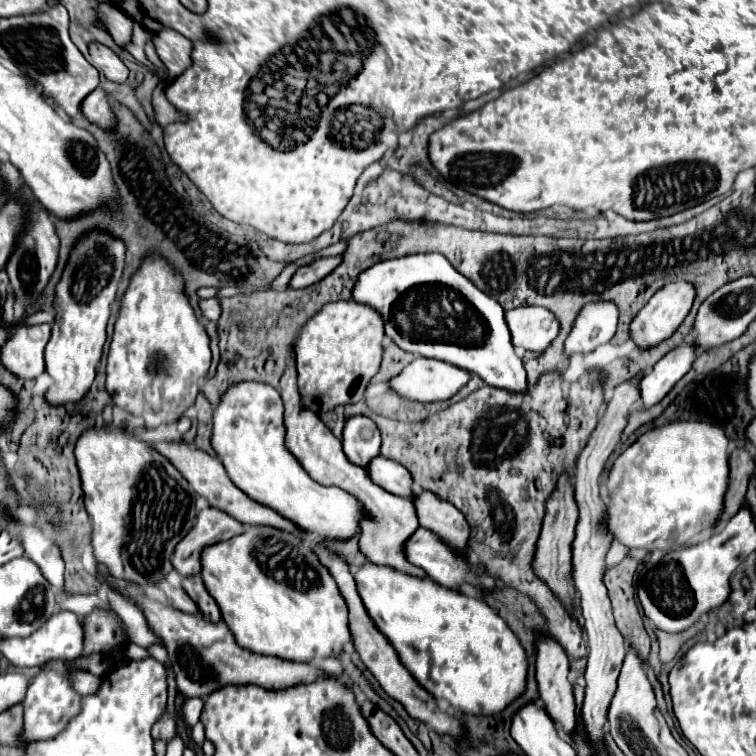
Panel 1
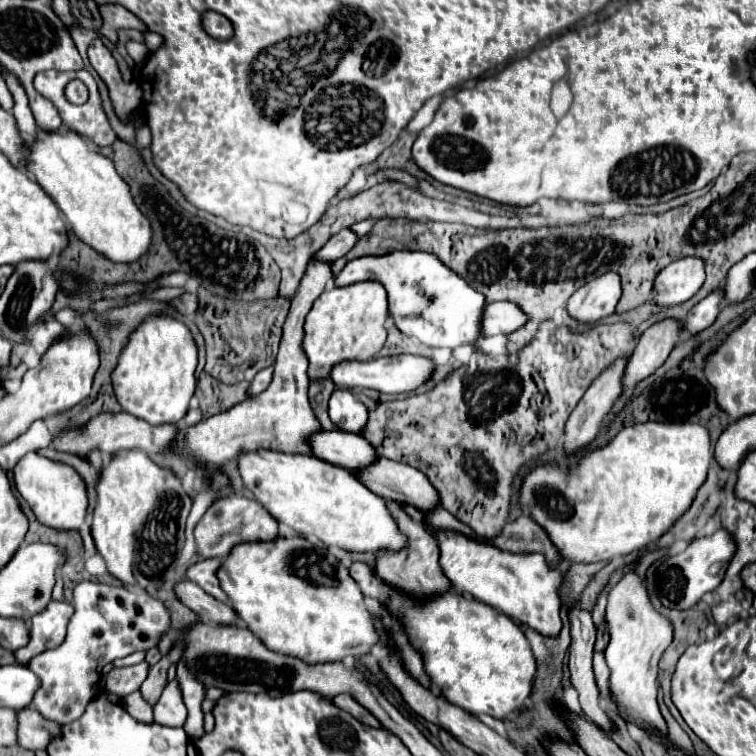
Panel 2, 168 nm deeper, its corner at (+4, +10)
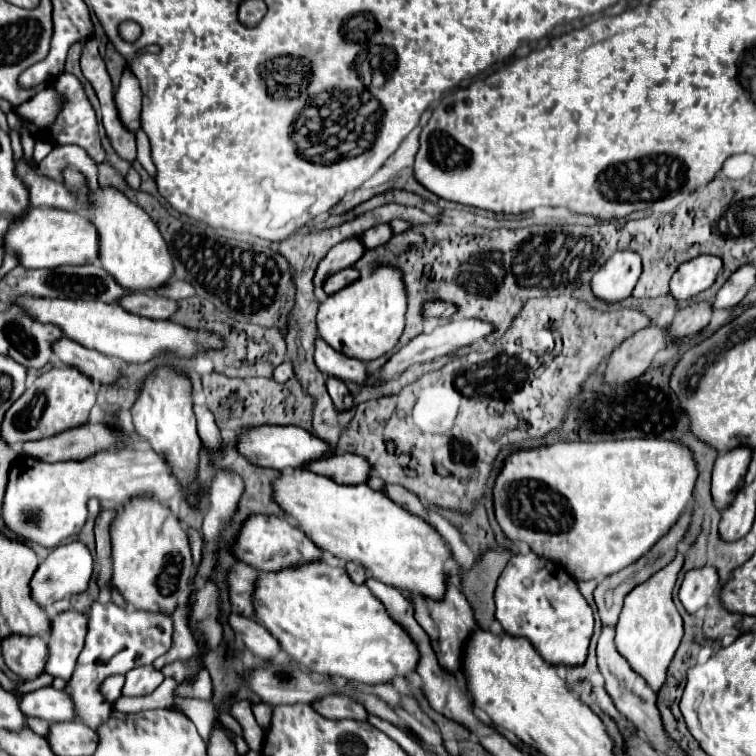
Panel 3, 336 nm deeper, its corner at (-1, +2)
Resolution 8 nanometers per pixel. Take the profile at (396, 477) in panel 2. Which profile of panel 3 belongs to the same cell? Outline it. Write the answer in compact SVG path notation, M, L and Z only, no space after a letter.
M329 454L319 460L311 460L303 466L315 474L327 476L339 484L361 484L371 474L365 458L357 458L357 454Z

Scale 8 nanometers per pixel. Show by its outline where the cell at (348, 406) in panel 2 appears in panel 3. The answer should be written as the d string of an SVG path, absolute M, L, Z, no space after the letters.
M329 376L327 378L327 382L325 382L325 386L327 386L327 392L329 392L329 396L333 398L333 402L335 402L335 406L337 406L337 410L345 410L347 406L347 396L349 396L349 388L347 388L347 384L345 382L341 382L339 378L335 378L335 376Z

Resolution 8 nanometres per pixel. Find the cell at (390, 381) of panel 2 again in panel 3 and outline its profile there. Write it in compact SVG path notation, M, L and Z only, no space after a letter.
M321 336L315 338L315 364L317 368L327 374L327 376L335 376L341 378L343 382L351 382L351 384L379 384L375 378L371 380L365 372L365 364L357 358L349 358L343 356L341 352L333 350Z

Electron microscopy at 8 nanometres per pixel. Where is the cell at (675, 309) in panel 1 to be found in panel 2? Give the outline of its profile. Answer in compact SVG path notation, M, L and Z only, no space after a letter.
M682 258L680 262L672 262L664 270L660 270L660 274L656 276L656 282L654 282L652 302L660 308L678 306L678 304L690 300L700 290L702 282L704 282L704 262L700 262L698 258Z

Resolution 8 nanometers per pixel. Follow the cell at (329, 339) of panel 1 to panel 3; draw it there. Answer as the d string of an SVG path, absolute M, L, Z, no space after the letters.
M377 266L369 276L357 278L353 284L345 286L319 304L317 312L317 332L333 350L369 362L395 348L399 336L405 328L407 312L407 288L403 282L403 272L395 266Z

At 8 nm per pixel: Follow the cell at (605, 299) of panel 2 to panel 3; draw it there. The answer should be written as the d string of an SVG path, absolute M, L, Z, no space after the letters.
M617 250L593 276L593 294L607 302L631 296L641 276L641 256L633 250Z

